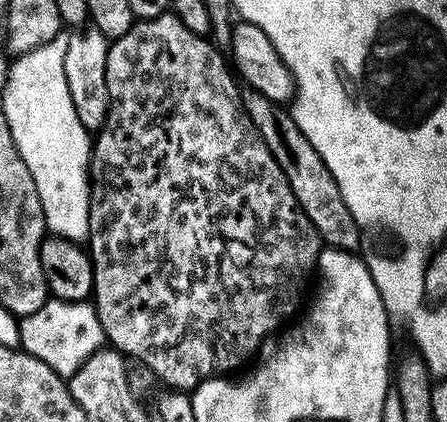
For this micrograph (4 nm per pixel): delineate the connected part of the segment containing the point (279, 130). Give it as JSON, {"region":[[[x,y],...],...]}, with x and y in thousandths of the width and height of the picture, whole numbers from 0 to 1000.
{"region":[[[550,204],[539,211],[541,249],[564,280],[582,327],[591,327],[591,346],[617,374],[626,403],[635,403],[635,422],[644,422],[644,441],[653,441],[653,460],[662,460],[662,479],[671,498],[694,521],[694,538],[707,545],[723,581],[732,588],[799,600],[810,583],[810,543],[796,517],[787,517],[787,498],[779,498],[779,479],[770,479],[770,460],[761,460],[761,441],[752,441],[752,422],[743,422],[743,403],[725,393],[725,374],[707,365],[707,346],[680,327],[671,299],[662,299],[647,254],[609,242],[582,213]]]}

